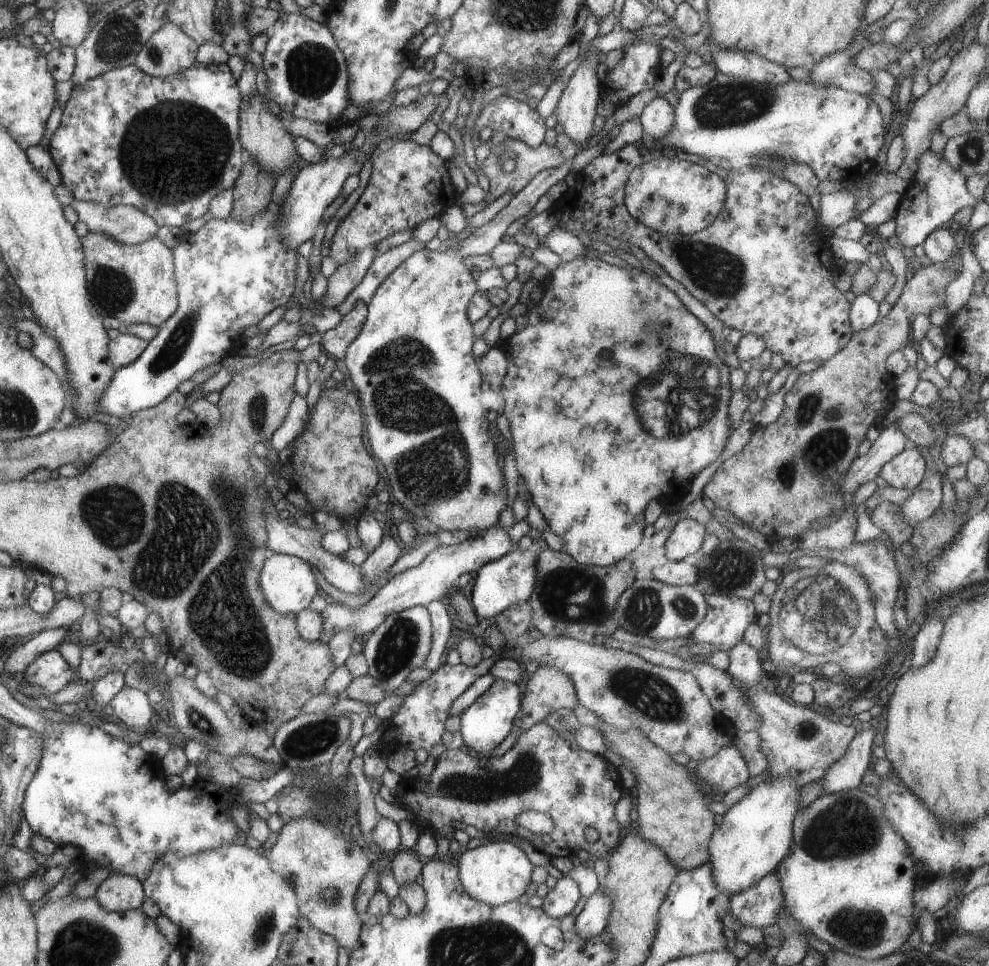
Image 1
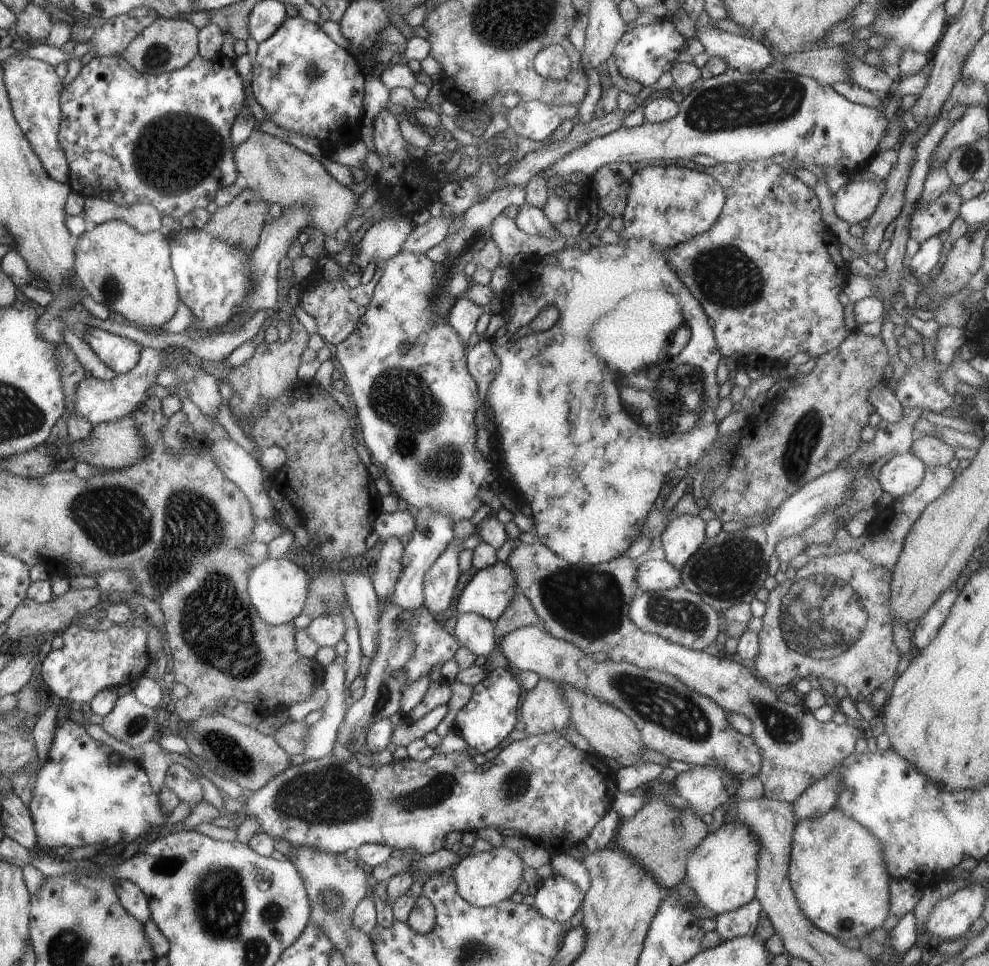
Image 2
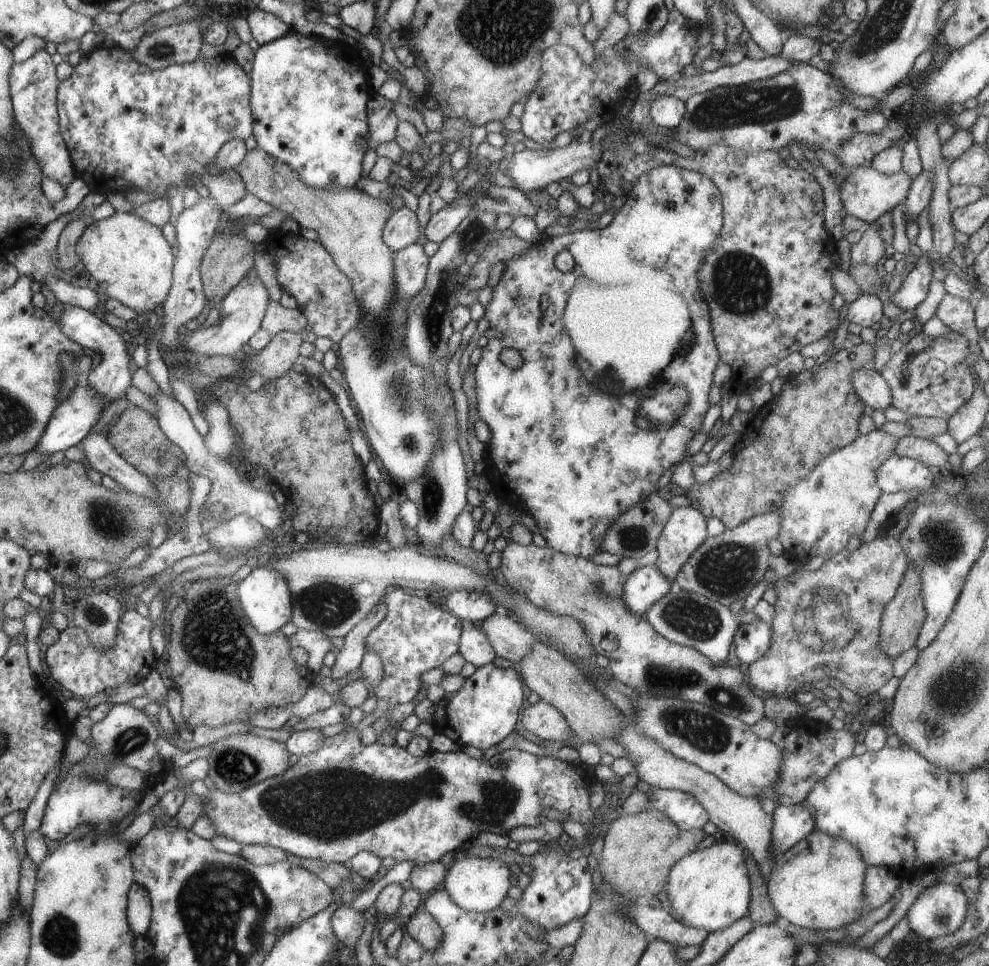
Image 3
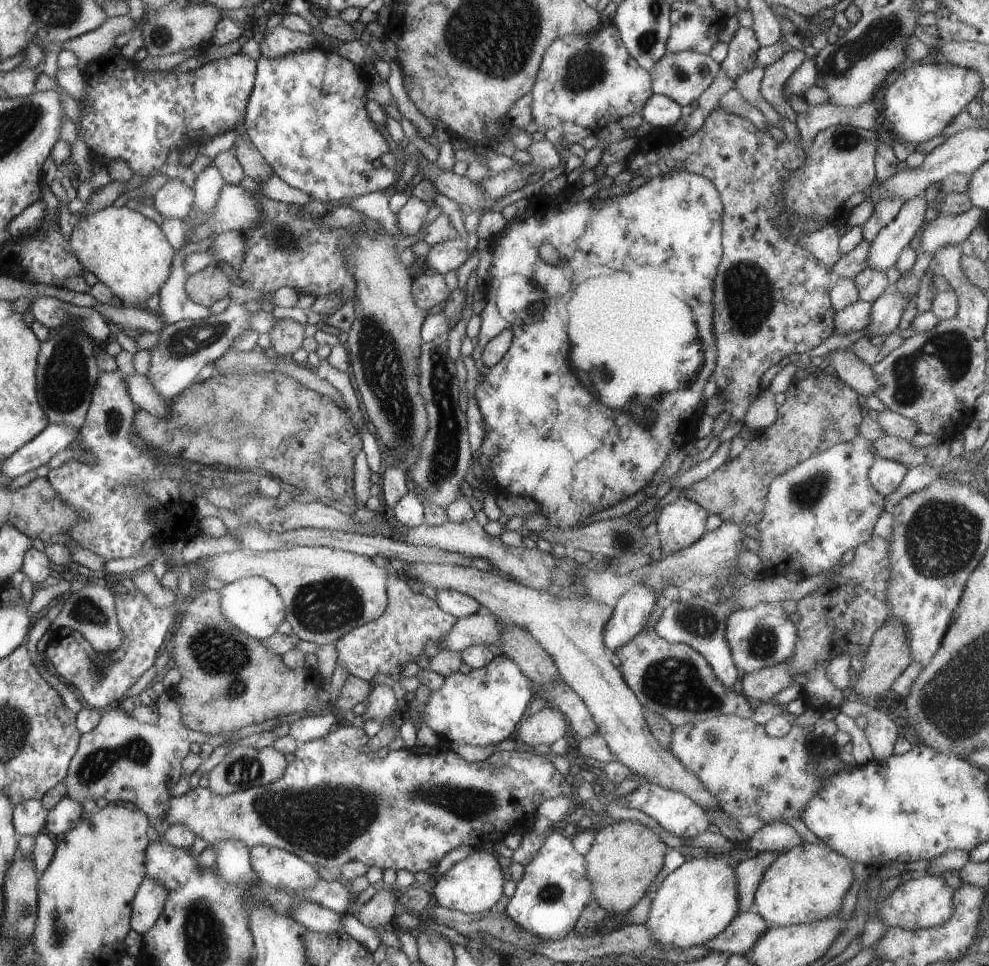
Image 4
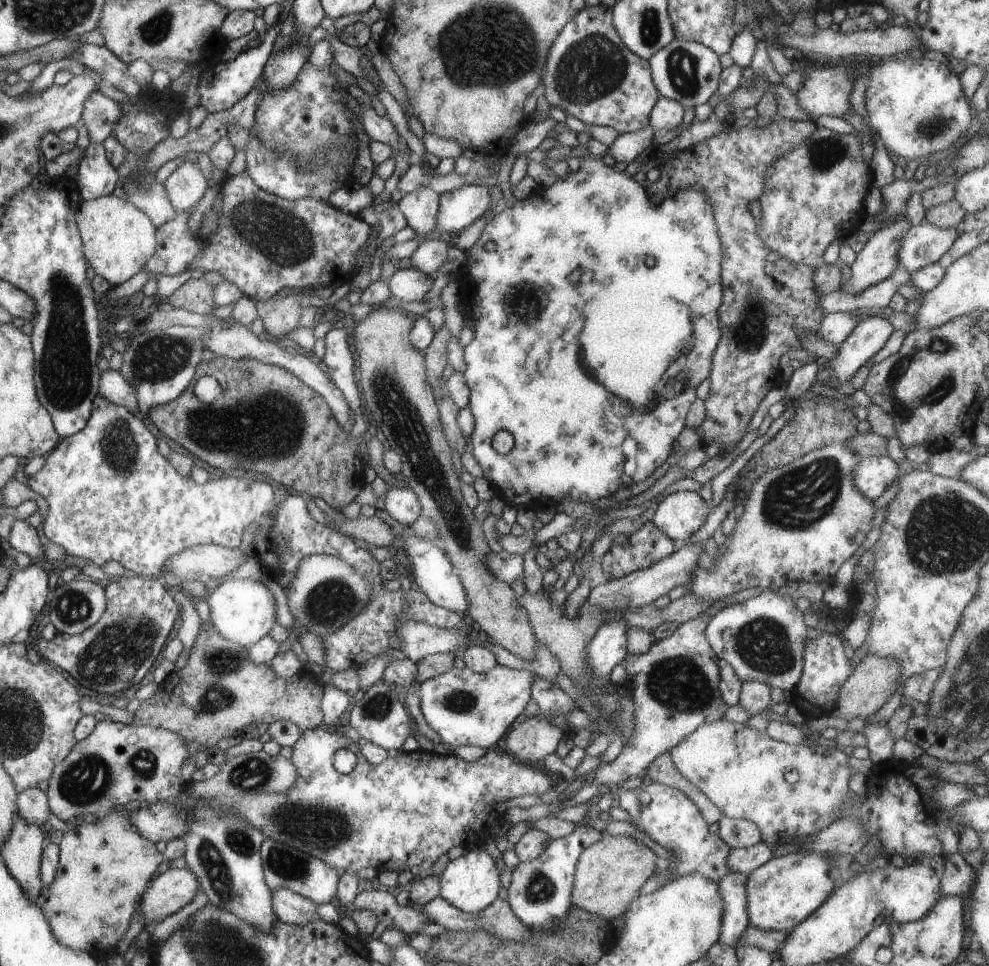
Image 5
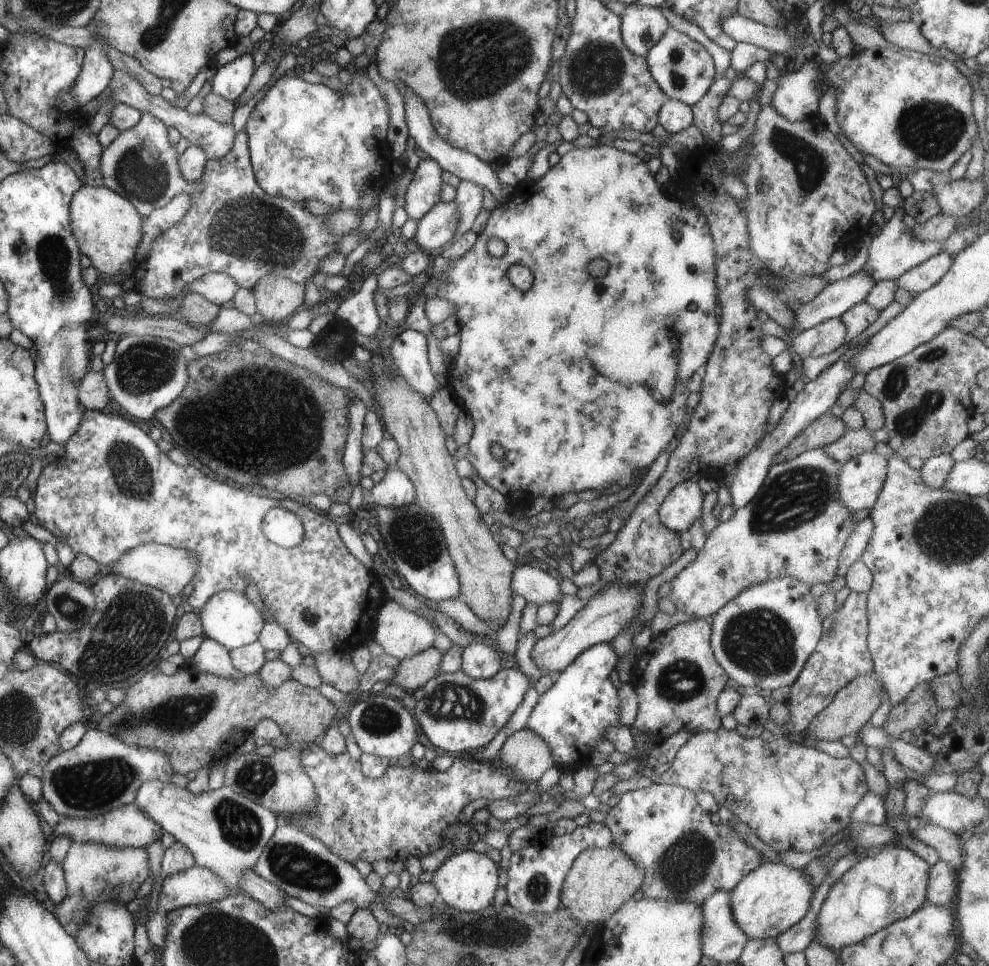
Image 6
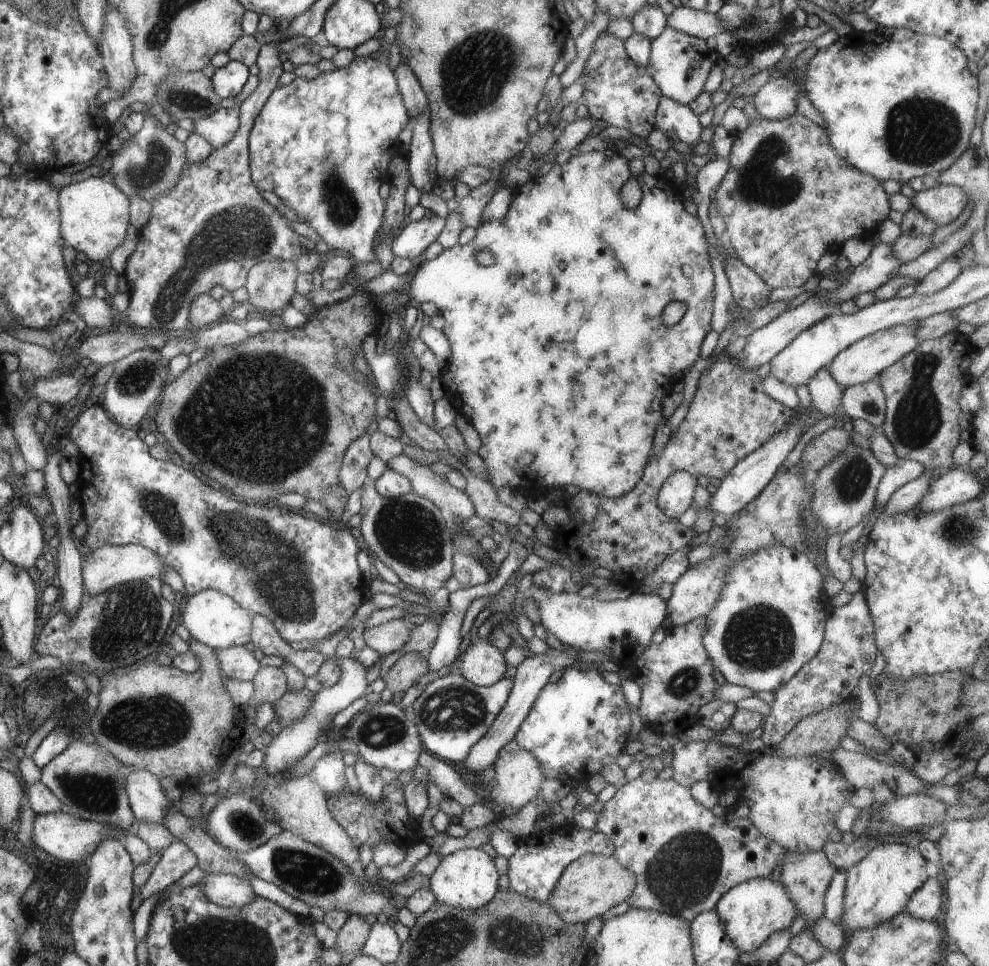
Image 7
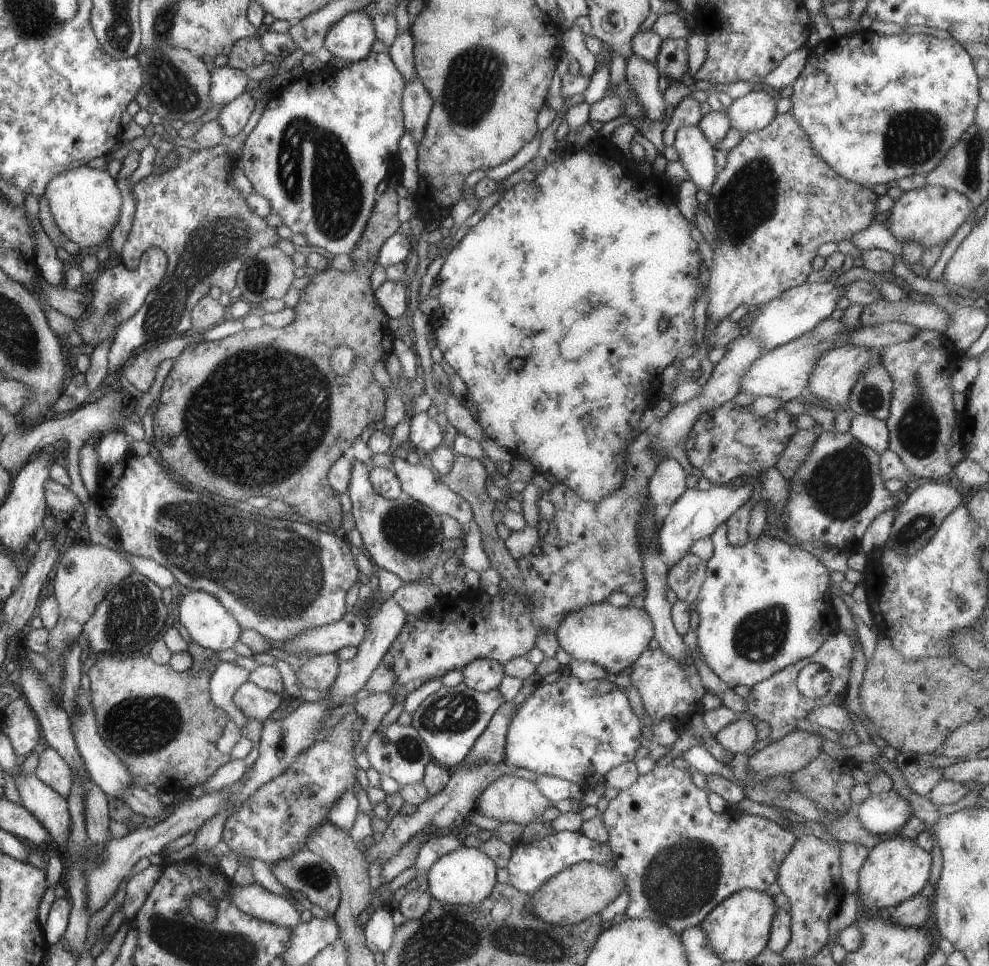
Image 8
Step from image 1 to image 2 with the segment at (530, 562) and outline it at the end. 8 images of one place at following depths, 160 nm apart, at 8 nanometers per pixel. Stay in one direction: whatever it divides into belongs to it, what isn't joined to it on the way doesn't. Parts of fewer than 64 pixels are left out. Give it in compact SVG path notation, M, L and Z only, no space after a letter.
M498 562L489 568L472 571L462 582L453 603L453 612L478 614L495 622L508 609L516 594L512 568Z

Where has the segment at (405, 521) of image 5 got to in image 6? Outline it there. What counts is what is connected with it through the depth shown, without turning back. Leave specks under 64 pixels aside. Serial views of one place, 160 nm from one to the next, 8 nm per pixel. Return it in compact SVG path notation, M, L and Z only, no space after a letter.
M387 469L386 476L370 490L363 490L363 510L374 504L380 506L410 506L415 504L415 489L408 476L397 469Z

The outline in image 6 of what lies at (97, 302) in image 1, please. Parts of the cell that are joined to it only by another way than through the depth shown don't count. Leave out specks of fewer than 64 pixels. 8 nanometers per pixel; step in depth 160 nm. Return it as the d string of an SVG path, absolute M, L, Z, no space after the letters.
M83 184L72 198L71 228L91 266L104 276L125 276L136 270L134 254L143 239L143 219L132 204L105 186Z

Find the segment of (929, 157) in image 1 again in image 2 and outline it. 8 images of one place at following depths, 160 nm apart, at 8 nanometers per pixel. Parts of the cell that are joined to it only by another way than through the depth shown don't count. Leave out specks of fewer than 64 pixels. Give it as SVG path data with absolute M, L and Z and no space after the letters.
M951 185L946 192L928 204L921 202L908 224L910 238L922 243L932 236L944 236L958 218L958 208L962 202L956 185Z

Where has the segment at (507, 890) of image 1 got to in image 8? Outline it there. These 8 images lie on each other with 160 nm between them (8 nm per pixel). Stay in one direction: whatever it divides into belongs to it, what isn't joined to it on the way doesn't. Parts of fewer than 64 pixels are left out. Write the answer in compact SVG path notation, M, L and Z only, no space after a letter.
M463 845L458 850L444 854L430 868L428 874L428 890L431 898L445 904L464 905L473 908L492 894L496 886L498 869L494 862L478 848L467 848Z

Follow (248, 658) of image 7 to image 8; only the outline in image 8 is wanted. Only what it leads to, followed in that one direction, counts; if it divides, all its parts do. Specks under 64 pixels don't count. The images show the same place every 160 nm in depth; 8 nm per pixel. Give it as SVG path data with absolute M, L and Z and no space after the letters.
M220 662L216 671L212 674L210 683L211 699L216 707L224 710L227 716L234 716L238 721L246 724L247 717L240 715L233 702L236 690L249 681L250 671L234 662Z

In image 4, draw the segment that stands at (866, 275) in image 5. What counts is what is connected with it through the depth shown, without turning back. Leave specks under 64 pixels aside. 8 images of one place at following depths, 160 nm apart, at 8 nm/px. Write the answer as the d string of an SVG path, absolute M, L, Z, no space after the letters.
M924 193L902 203L894 220L871 242L868 267L887 272L898 262L900 253L909 246L918 228L926 224L923 220L928 203Z

